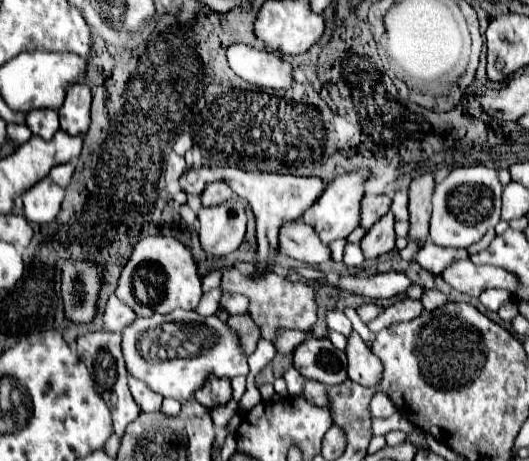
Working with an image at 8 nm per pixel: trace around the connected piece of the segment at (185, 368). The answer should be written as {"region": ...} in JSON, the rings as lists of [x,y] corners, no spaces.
{"region":[[[173,311],[169,315],[153,315],[147,319],[137,319],[133,321],[133,325],[129,325],[123,331],[123,357],[125,357],[125,365],[127,371],[145,381],[155,393],[161,393],[163,397],[171,397],[177,399],[181,403],[189,401],[193,397],[193,393],[197,389],[201,389],[201,385],[205,385],[205,381],[215,375],[215,377],[227,377],[233,379],[237,375],[249,375],[249,363],[247,363],[247,355],[243,353],[243,345],[237,333],[233,333],[233,329],[221,321],[217,315],[209,315],[203,317],[197,311]]]}

